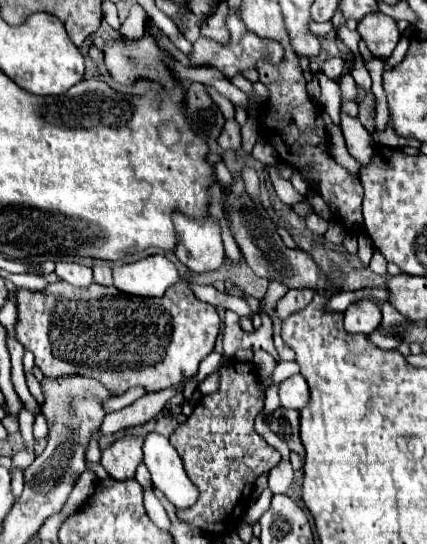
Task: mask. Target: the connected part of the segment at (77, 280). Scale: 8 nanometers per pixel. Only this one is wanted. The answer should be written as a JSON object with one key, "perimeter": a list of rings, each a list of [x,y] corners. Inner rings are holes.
{"perimeter":[[[56,263],[56,275],[74,287],[88,287],[92,283],[92,269],[76,263]]]}

